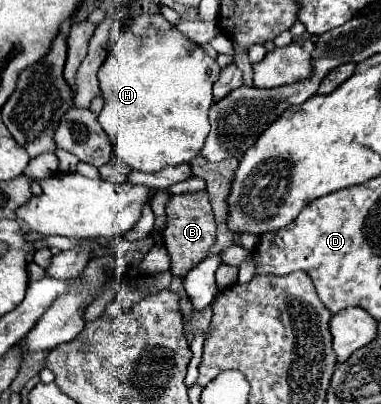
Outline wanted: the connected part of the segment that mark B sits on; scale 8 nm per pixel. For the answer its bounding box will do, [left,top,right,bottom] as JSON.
[163,191,215,277]

